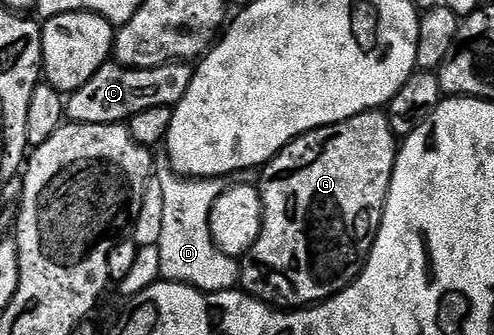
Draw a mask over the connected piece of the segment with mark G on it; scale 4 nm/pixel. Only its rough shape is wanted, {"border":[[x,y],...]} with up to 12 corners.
{"border":[[381,110],[260,169],[240,287],[278,310],[342,292],[383,218]]}

